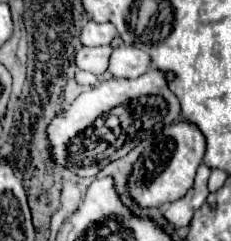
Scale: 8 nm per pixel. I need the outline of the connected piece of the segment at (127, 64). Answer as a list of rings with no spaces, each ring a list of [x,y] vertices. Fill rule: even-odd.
[[[133,45],[117,47],[109,61],[109,73],[113,77],[125,77],[125,79],[139,77],[145,71],[149,71],[149,67],[151,67],[151,55],[141,49],[135,49]]]

